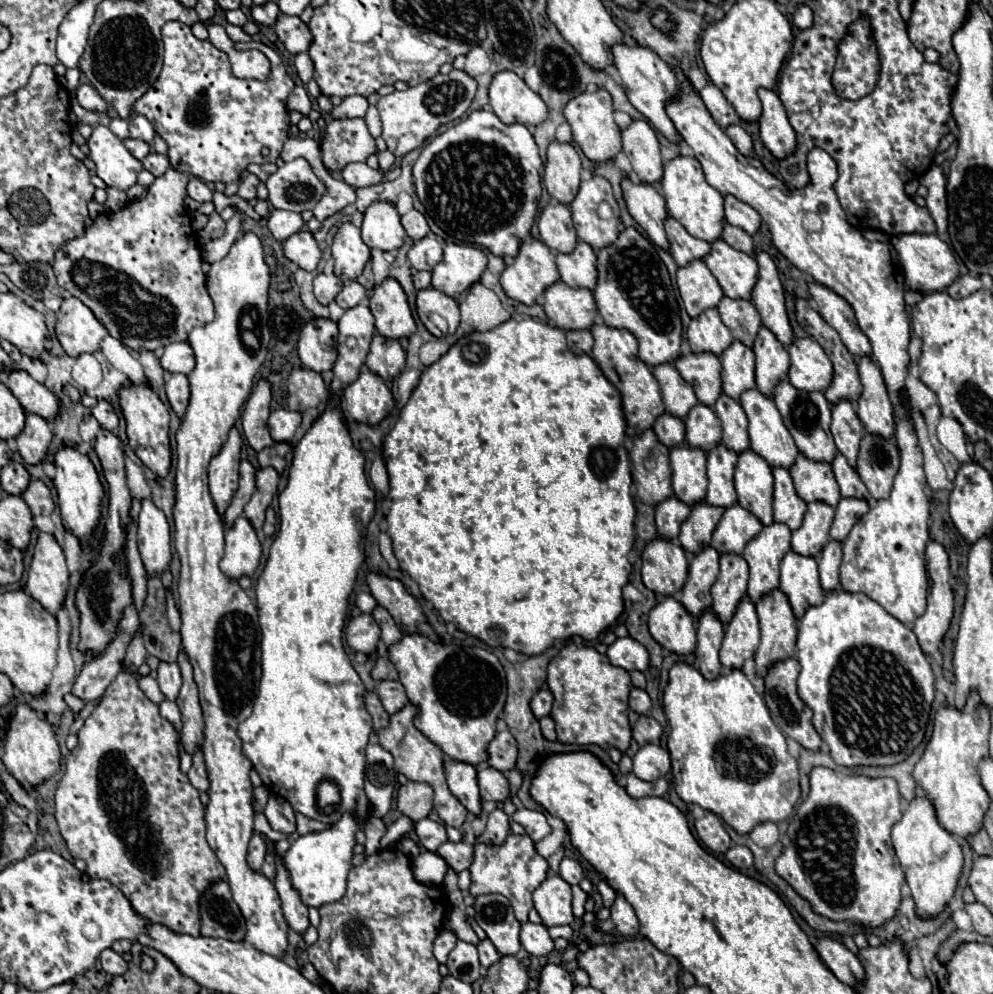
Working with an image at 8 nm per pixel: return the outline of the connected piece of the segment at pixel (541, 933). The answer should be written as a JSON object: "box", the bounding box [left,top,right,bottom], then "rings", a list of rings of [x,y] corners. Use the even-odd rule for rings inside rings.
{"box":[520,924,554,956],"rings":[[[522,924],[522,934],[520,934],[520,942],[522,948],[530,954],[530,956],[546,956],[554,950],[554,940],[550,938],[548,930],[544,924]]]}

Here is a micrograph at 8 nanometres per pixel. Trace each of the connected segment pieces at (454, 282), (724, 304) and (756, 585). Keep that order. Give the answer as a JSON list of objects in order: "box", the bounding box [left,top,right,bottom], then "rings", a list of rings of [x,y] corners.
[{"box":[432,244,486,296],"rings":[[[448,244],[444,248],[444,260],[432,270],[432,286],[448,296],[456,296],[478,282],[484,268],[486,254],[480,248]]]},{"box":[718,296,762,348],"rings":[[[724,296],[720,300],[720,304],[718,304],[718,312],[722,316],[722,322],[732,332],[734,340],[738,340],[744,346],[752,348],[754,346],[754,340],[756,340],[756,334],[758,334],[758,330],[762,326],[760,314],[752,306],[752,302],[732,300],[732,298]]]},{"box":[742,522,792,604],"rings":[[[774,522],[764,526],[762,532],[746,544],[742,556],[750,566],[748,598],[754,604],[778,588],[780,562],[790,550],[790,534],[792,532],[786,524]]]}]

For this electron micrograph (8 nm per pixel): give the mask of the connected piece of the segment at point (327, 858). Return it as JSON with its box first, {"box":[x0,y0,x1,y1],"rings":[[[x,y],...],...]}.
{"box":[284,812,360,908],"rings":[[[344,812],[338,822],[320,832],[298,836],[290,850],[284,854],[284,864],[290,872],[294,888],[306,906],[320,908],[322,904],[336,902],[346,892],[346,876],[352,868],[352,856],[356,846],[356,832],[360,830],[360,818],[354,812]]]}

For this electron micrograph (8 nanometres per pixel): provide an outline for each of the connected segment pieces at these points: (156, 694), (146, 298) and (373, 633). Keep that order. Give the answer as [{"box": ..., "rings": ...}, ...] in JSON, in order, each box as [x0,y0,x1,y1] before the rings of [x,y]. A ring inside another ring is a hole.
[{"box":[136,676,166,704],"rings":[[[138,676],[136,682],[138,682],[138,686],[142,688],[142,692],[144,692],[152,702],[160,704],[162,700],[166,700],[166,696],[164,696],[164,694],[160,692],[160,688],[158,688],[158,682],[156,682],[152,676]]]},{"box":[52,168,212,352],"rings":[[[168,168],[154,180],[142,200],[134,200],[118,212],[100,214],[84,236],[70,240],[56,252],[52,264],[58,284],[72,296],[80,298],[94,316],[106,326],[110,336],[124,342],[136,352],[158,350],[176,340],[186,340],[194,326],[212,320],[212,300],[206,292],[206,276],[202,272],[202,254],[190,216],[184,208],[188,176]]]},{"box":[346,614,380,654],"rings":[[[362,614],[348,622],[346,626],[346,642],[352,650],[370,654],[376,650],[376,644],[380,640],[380,628],[372,620],[372,616]]]}]

